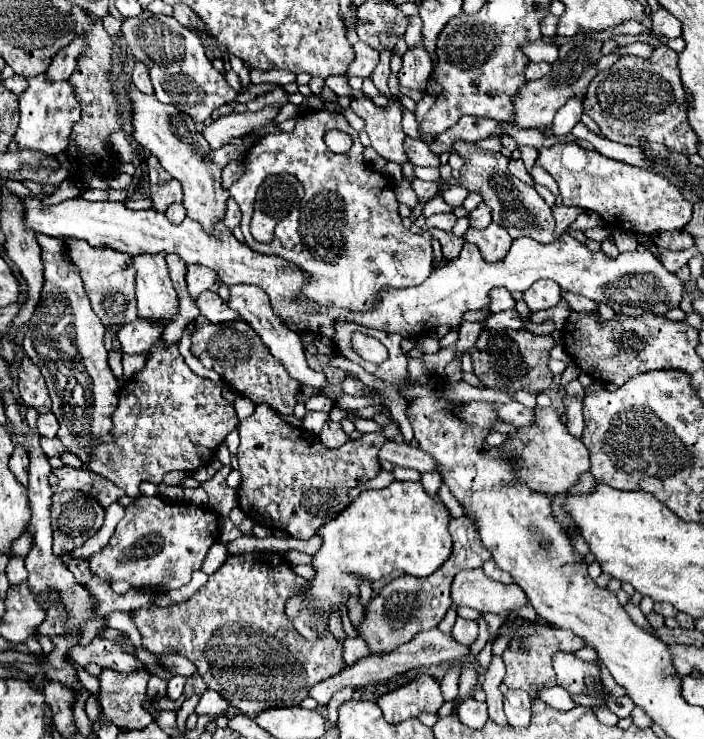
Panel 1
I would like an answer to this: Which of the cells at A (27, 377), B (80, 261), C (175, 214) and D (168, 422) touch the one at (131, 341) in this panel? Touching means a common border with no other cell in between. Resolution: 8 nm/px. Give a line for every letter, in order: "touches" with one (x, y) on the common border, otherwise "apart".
A: apart
B: touches (126, 323)
C: apart
D: touches (152, 343)

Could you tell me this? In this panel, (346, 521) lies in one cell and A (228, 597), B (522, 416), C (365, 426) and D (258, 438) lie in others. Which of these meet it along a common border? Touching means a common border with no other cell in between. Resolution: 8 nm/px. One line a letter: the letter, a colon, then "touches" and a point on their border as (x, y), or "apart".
A: touches (292, 622)
B: apart
C: apart
D: touches (334, 517)

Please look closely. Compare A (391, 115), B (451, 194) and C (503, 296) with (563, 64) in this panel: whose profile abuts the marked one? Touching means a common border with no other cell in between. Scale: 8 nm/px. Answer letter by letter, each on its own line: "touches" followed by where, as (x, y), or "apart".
A: apart
B: apart
C: apart

